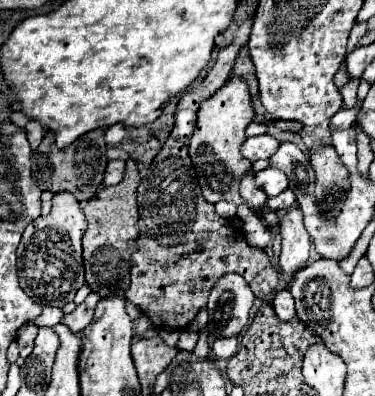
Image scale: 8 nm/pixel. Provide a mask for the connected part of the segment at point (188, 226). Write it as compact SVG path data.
M232 43L222 47L206 79L196 89L182 95L176 107L174 129L138 185L138 225L142 235L138 251L132 255L132 285L126 291L126 299L132 301L158 327L180 329L192 323L196 313L206 305L212 283L228 271L240 273L258 299L268 301L278 285L278 273L266 251L248 245L242 231L236 233L232 221L218 217L214 205L202 197L196 171L188 155L188 139L196 125L198 105L202 99L212 95L216 87L226 83L238 53L240 45Z

